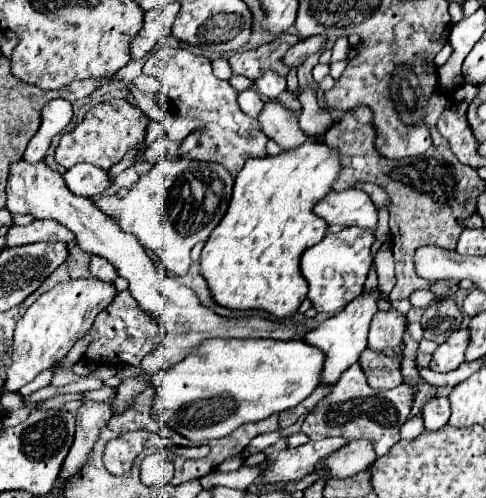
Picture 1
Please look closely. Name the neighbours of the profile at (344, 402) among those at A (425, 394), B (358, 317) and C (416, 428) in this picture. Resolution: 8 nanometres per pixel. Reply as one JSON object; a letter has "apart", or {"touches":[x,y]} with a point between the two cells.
{"A":{"touches":[413,400]},"B":{"touches":[344,371]},"C":{"touches":[400,428]}}

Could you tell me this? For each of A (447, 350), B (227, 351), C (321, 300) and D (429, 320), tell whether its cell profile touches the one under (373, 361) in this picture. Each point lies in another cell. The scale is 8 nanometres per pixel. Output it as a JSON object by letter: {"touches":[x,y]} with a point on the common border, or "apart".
{"A":"apart","B":"apart","C":"apart","D":"apart"}

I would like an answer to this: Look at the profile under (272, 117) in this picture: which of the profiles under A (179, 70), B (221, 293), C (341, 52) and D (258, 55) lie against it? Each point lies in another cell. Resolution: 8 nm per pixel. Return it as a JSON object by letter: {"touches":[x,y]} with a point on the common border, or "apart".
{"A":{"touches":[260,128]},"B":{"touches":[295,146]},"C":"apart","D":"apart"}

